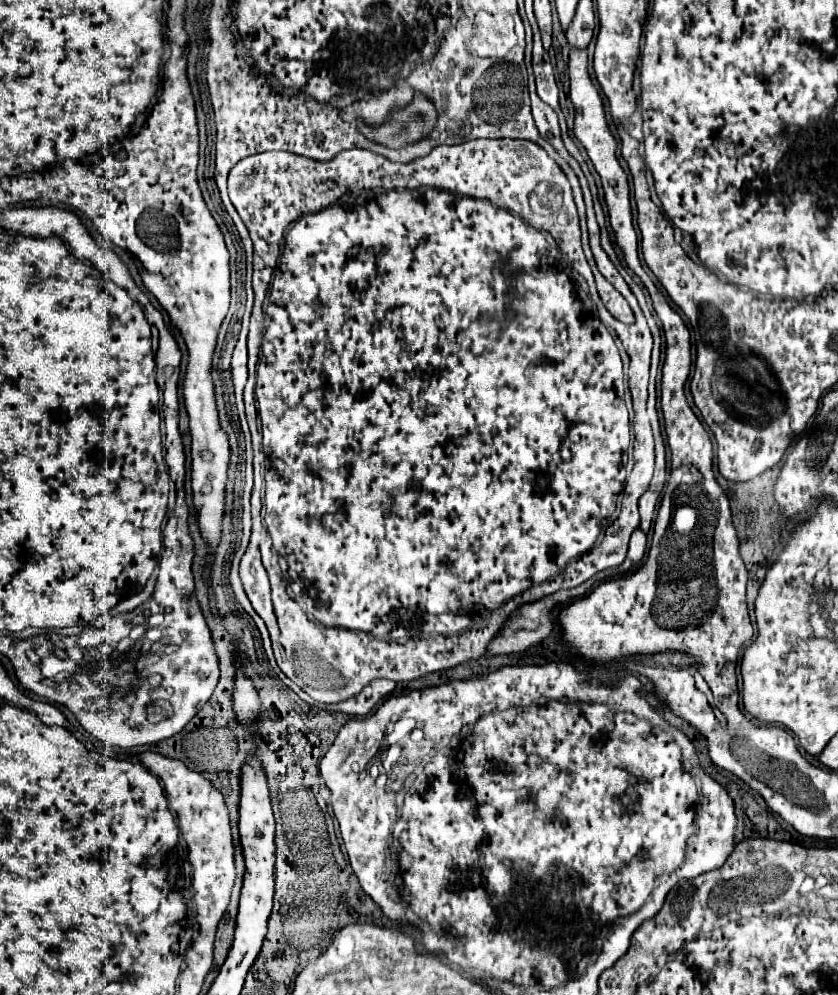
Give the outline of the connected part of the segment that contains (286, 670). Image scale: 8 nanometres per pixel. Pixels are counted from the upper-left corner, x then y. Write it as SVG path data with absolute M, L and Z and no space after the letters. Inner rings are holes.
M474 139L474 141L466 141L466 143L460 143L460 145L452 145L452 147L448 147L448 145L438 145L438 147L434 147L434 149L432 149L432 151L430 151L430 155L426 155L426 157L418 157L418 159L414 159L414 161L410 161L410 163L394 163L394 161L390 161L390 159L386 159L386 157L382 157L382 155L378 155L378 153L372 153L372 151L366 151L366 149L348 149L348 151L342 151L342 153L340 153L340 155L336 155L336 157L334 157L334 159L330 159L330 161L314 161L314 159L310 159L310 157L302 157L302 155L296 155L296 153L288 153L288 151L268 151L268 153L258 153L258 155L250 155L250 157L246 157L246 159L242 159L242 161L238 161L238 163L236 163L236 165L234 165L234 167L232 167L232 169L230 169L230 173L228 173L228 195L230 195L230 199L232 199L232 205L234 205L234 207L236 207L236 211L238 211L238 215L240 215L240 217L242 217L242 221L244 221L244 223L246 223L246 227L248 227L248 231L250 231L250 237L252 237L252 241L254 241L254 261L252 261L252 263L254 263L254 275L252 275L252 285L254 285L254 295L256 295L256 297L254 297L254 307L258 307L258 311L262 311L262 303L264 303L264 299L266 299L266 291L268 291L268 285L270 285L270 293L268 293L268 305L266 305L266 309L264 309L264 329L262 329L262 339L260 339L260 341L258 341L258 343L260 343L260 345L258 345L258 383L256 383L256 387L254 387L254 395L258 395L258 397L254 397L254 399L256 399L256 403L258 403L258 405L256 405L256 407L258 407L258 415L260 415L260 421L262 421L262 449L260 449L260 451L258 451L258 453L260 453L260 457L258 457L258 459L262 459L262 461L256 461L256 463L254 463L254 483L256 483L256 485L254 485L254 491L264 491L264 493L262 493L262 497L260 497L260 507L262 507L262 519L264 519L264 525L266 525L266 529L268 529L268 535L270 535L270 539L272 539L272 549L274 549L274 551L276 551L276 553L278 553L278 575L282 575L282 579L286 579L286 587L288 587L288 589L290 589L290 595L294 595L294 603L290 603L290 599L282 599L282 603L274 603L274 613L276 613L276 617L278 617L278 627L280 627L280 645L282 645L282 651L278 651L278 655L276 655L276 663L278 663L278 667L280 667L280 669L282 669L282 673L284 673L284 675L286 675L286 677L288 677L288 679L292 679L292 681L294 681L294 683L296 683L296 685L298 685L298 687L300 687L300 689L302 689L302 691L306 691L306 693L308 693L308 695L310 695L310 697L312 697L312 699L314 699L314 701L320 701L320 703L340 703L340 701L344 701L344 699L350 699L350 697L354 697L354 695L356 695L356 693L360 693L360 691L362 691L362 689L364 689L364 687L366 687L366 685L368 685L368 683L370 683L370 681L374 681L374 679L390 679L390 681L396 681L396 683L408 683L408 681L414 681L414 679L420 679L420 677L424 677L424 675L430 675L430 673L436 673L436 671L442 671L442 669L444 669L444 671L446 671L446 669L452 669L452 667L456 667L456 665L460 665L460 663L466 663L466 661L470 661L470 659L480 659L480 657L486 657L486 655L488 655L488 645L490 645L490 641L492 641L492 639L494 639L494 637L496 637L496 635L498 635L498 633L500 633L500 631L502 631L502 629L504 629L504 623L506 623L506 621L508 621L508 619L510 619L510 615L512 615L512 613L514 613L514 609L518 609L518 607L520 607L520 605L524 605L524 603L532 603L532 601L536 601L536 599L542 599L542 597L546 597L546 595L552 595L552 593L556 593L556 591L560 591L560 589L572 589L572 587L578 587L578 585L582 585L582 583L584 583L584 581L586 581L586 579L590 579L590 577L592 577L592 575L596 575L596 573L598 573L598 571L604 571L604 569L610 569L610 567L618 567L618 565L620 565L620 563L622 563L622 561L624 561L624 559L626 559L626 551L628 551L628 539L630 539L630 535L632 535L632 531L634 531L634 529L636 529L636 527L638 527L638 525L640 525L640 515L638 515L638 499L640 499L640 495L642 495L642 493L644 493L644 491L646 491L646 487L648 487L648 483L650 483L650 479L652 479L652 476L653 476L653 471L654 471L654 466L655 466L655 452L654 452L654 437L653 437L653 434L652 434L652 429L650 429L650 421L648 421L648 415L647 415L647 414L646 414L646 411L647 411L647 406L646 406L646 405L647 405L647 399L648 399L648 382L649 382L649 377L650 377L650 373L649 373L649 371L650 371L650 363L651 363L651 352L652 352L652 333L651 333L651 331L650 331L650 329L648 329L648 323L646 323L646 318L645 318L645 316L644 316L644 313L643 313L643 312L642 312L642 310L641 310L641 309L640 309L640 307L639 307L639 304L638 304L638 301L637 301L637 299L636 299L636 297L635 297L635 296L634 296L634 297L633 297L633 301L629 301L629 305L630 305L630 307L631 307L631 309L632 309L632 311L633 311L633 313L634 313L634 316L635 316L635 321L636 321L636 323L634 323L634 325L624 325L624 323L618 323L618 321L616 321L616 319L612 319L612 323L610 323L610 327L608 327L608 326L606 326L606 325L605 325L605 324L604 324L604 323L603 323L603 322L602 322L602 320L601 320L601 318L600 318L600 317L599 317L599 316L598 316L598 313L596 313L596 309L597 309L597 308L596 308L596 305L597 305L597 304L603 304L603 302L602 302L602 300L601 300L601 299L600 299L600 297L599 297L599 294L598 294L598 292L597 292L597 289L596 289L596 284L595 284L595 279L594 279L594 276L593 276L593 273L592 273L592 271L591 271L591 268L590 268L590 266L589 266L589 264L588 264L588 262L587 262L587 259L586 259L586 257L585 257L585 255L584 255L584 252L583 252L583 249L582 249L582 243L581 243L581 231L580 231L580 225L579 225L579 217L578 217L578 213L576 213L576 205L574 205L574 199L572 199L572 189L570 189L570 183L568 183L568 179L566 179L566 175L564 175L564 173L562 173L562 171L560 171L560 167L558 167L558 165L556 165L556 163L554 163L554 161L552 161L552 159L550 159L550 157L548 157L548 155L546 155L546 151L544 151L544 149L540 149L540 147L538 147L538 145L536 145L536 143L530 143L530 141L522 141L522 139ZM540 183L546 183L546 189L552 189L552 195L546 195L546 201L544 201L544 199L540 199L540 193L534 193L534 191L536 191L536 187L538 187L538 185L540 185ZM628 355L630 355L630 369L628 369L628 375L630 375L630 391L632 391L632 404L633 404L633 410L634 410L634 417L633 417L633 422L632 422L632 426L633 426L633 433L634 433L634 442L633 442L633 446L632 446L632 438L633 438L633 437L632 437L632 435L630 435L630 433L631 433L631 421L630 421L630 416L629 416L629 413L628 413L628 409L627 409L627 408L626 408L626 401L624 401L624 398L631 398L631 394L630 394L630 391L629 391L629 385L628 385L628 377L627 377L627 368L628 368L628 366L629 366L629 357L628 357ZM632 448L633 448L633 457L634 457L634 459L636 459L636 463L634 463L634 465L633 465L633 466L631 466L631 467L627 467L627 465L628 465L628 460L629 460L629 457L630 457L630 456L631 456L631 454L632 454Z

